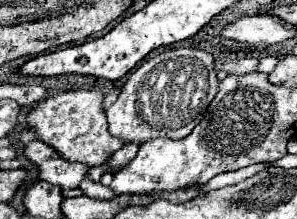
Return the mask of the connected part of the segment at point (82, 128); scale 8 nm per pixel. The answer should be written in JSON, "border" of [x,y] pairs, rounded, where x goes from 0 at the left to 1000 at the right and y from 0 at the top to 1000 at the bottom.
{"border":[[[222,416],[155,461],[135,461],[88,534],[101,589],[114,589],[135,644],[175,662],[215,726],[269,735],[303,763],[343,753],[370,726],[384,689],[397,689],[418,644],[397,644],[364,607],[357,525],[343,507],[343,425],[330,416]]]}

